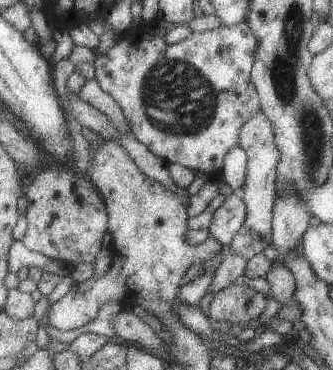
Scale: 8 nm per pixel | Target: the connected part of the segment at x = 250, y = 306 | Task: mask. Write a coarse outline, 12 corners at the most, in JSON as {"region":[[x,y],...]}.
{"region":[[246,284],[216,292],[208,317],[241,326],[266,311],[269,297]]}

